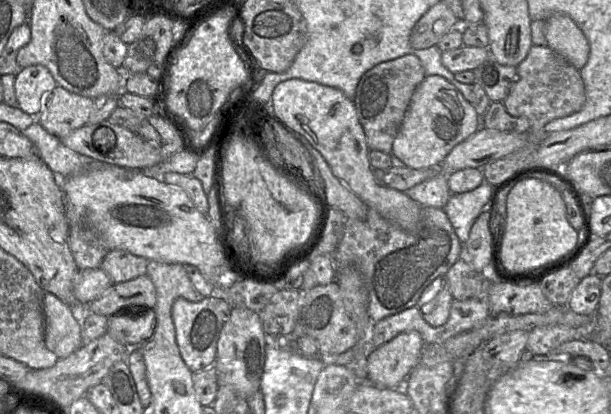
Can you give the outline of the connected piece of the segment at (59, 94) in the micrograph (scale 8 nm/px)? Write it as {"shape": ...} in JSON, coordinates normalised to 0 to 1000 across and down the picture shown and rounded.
{"shape":[[[95,205],[83,222],[72,227],[65,278],[52,283],[61,283],[61,292],[77,319],[100,333],[146,295],[152,254],[152,237],[115,222]]]}

